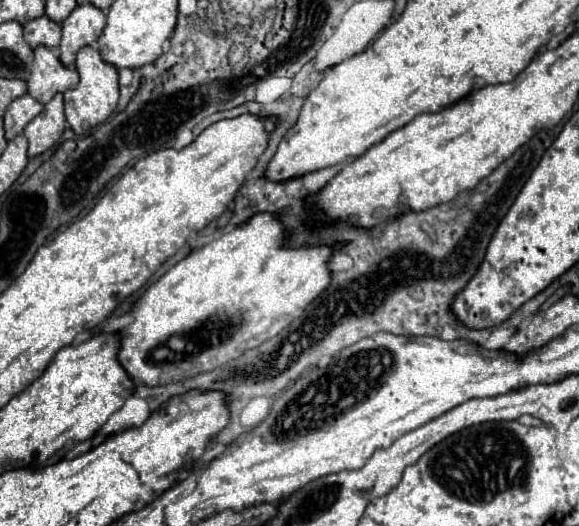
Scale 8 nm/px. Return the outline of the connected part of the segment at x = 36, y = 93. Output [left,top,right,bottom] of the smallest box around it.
[27,45,79,103]

